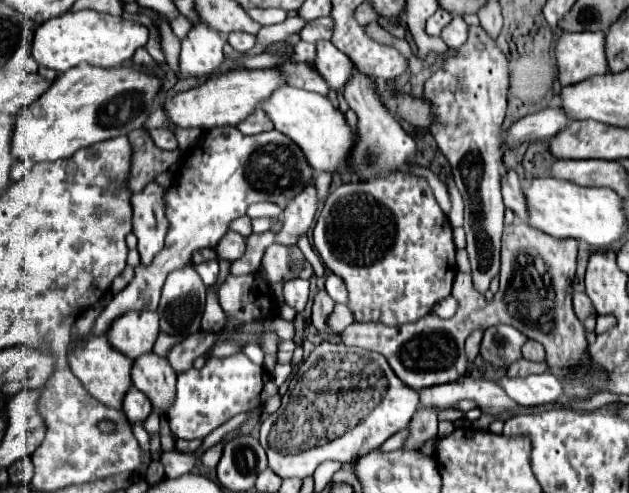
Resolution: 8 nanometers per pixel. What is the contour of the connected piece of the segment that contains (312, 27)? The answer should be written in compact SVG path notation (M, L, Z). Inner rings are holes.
M320 17L314 21L308 21L306 27L300 31L300 39L306 43L318 43L332 37L332 25L330 17Z

